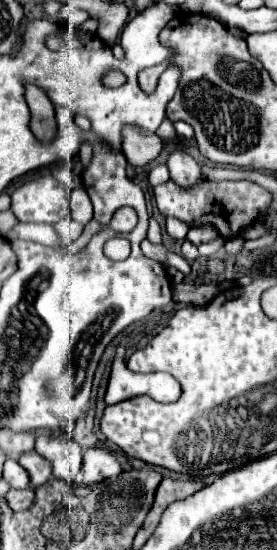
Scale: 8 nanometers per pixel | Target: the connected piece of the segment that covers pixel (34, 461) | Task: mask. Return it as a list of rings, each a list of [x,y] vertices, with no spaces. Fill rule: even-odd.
[[[30,450],[30,452],[24,452],[18,462],[28,470],[30,478],[32,478],[32,484],[30,488],[38,488],[40,484],[48,482],[52,478],[52,466],[48,464],[48,460],[44,460],[36,450]]]

